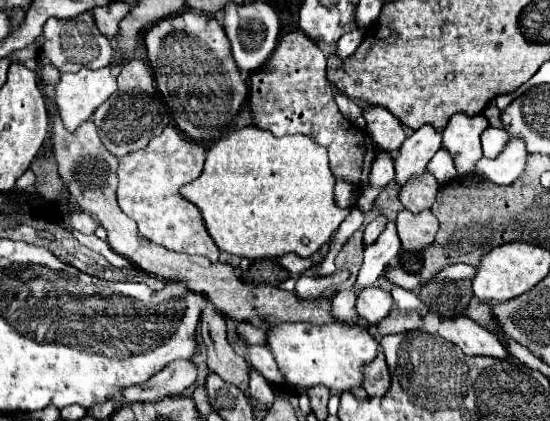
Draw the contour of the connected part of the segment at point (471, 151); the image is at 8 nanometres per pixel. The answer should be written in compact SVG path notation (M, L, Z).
M453 115L443 131L443 147L453 155L455 159L455 167L457 167L457 173L459 175L471 175L473 173L473 167L475 163L483 157L481 153L481 133L489 127L489 121L485 119L485 115L475 115L475 117L469 117L469 115Z

